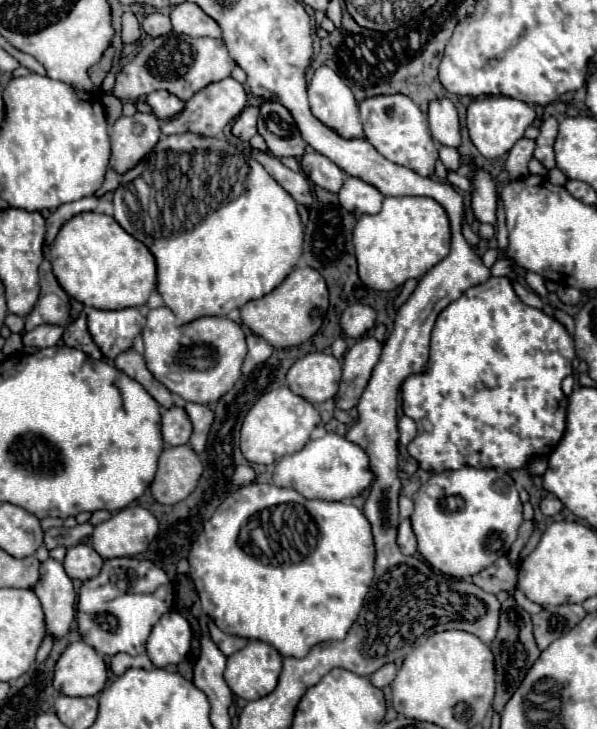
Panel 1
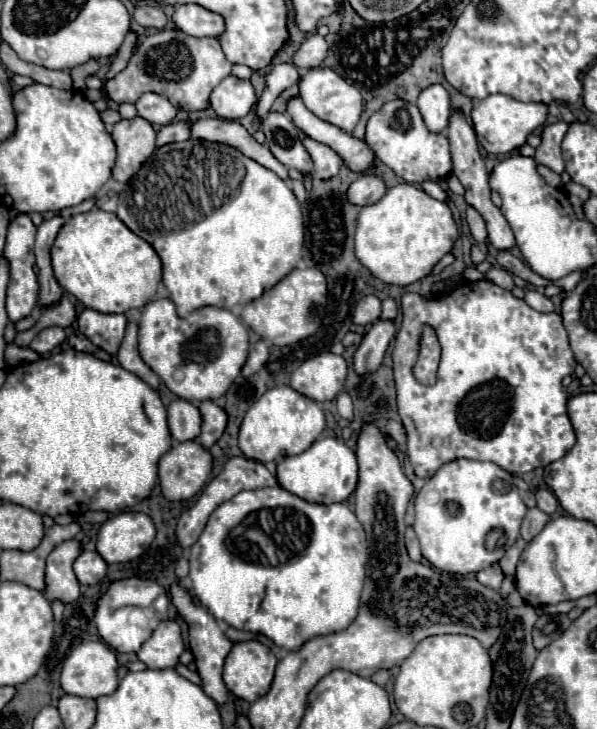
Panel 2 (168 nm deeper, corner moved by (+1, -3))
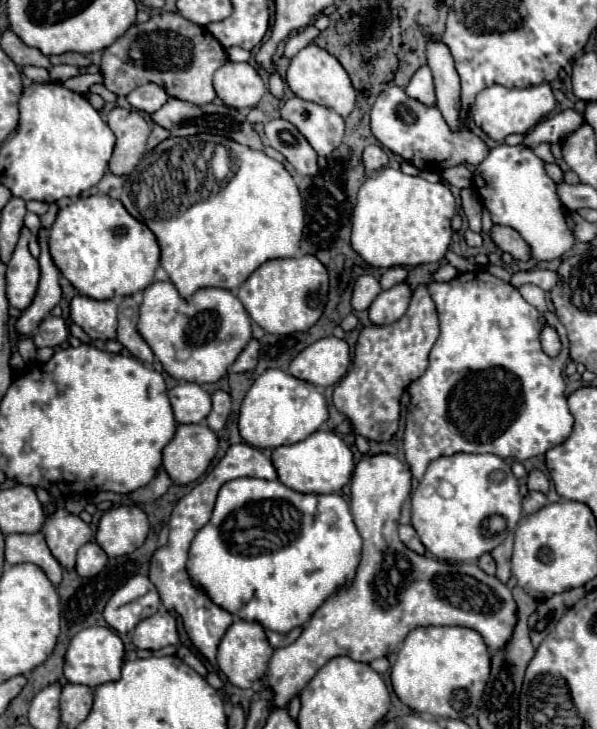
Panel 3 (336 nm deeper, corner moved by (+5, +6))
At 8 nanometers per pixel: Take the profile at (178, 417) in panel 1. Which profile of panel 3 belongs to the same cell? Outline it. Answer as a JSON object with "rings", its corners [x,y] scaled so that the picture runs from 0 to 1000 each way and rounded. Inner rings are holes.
{"rings":[[[303,524],[286,532],[283,551],[296,582],[333,582],[353,565],[353,543],[323,524]]]}

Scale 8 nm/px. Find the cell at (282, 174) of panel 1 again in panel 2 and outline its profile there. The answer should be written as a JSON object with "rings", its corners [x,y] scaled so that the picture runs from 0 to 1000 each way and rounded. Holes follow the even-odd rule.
{"rings":[[[370,160],[327,163],[317,169],[317,174],[320,174],[317,177],[320,191],[343,191],[343,193],[363,193],[363,196],[387,199],[400,204],[407,213],[437,224],[441,229],[461,235],[471,246],[481,246],[481,229],[471,226],[444,199],[430,196],[424,185],[400,166],[384,166]]]}

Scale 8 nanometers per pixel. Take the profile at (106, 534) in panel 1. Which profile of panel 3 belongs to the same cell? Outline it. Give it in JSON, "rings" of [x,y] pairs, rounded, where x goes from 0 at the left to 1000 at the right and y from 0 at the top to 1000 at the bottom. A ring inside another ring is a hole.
{"rings":[[[206,691],[169,708],[159,741],[179,763],[209,763],[243,743],[246,730],[246,705],[226,691]]]}

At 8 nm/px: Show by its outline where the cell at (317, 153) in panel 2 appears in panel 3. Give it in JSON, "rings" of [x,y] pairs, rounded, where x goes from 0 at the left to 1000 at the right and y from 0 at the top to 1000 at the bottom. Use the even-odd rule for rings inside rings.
{"rings":[[[497,132],[484,134],[471,145],[471,159],[484,165],[541,217],[554,214],[575,192],[575,162],[528,140],[514,140]]]}

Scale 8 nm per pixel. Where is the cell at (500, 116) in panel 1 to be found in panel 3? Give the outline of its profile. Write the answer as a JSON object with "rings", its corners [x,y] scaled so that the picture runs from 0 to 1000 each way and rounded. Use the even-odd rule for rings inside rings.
{"rings":[[[903,115],[889,121],[846,121],[822,118],[799,129],[796,143],[789,145],[792,167],[829,195],[843,195],[853,184],[883,184],[910,159],[930,148],[930,134],[920,115]]]}

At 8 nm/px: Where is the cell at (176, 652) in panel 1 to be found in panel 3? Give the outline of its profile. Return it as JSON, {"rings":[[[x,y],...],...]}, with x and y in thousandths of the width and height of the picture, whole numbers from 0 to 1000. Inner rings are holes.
{"rings":[[[266,837],[263,842],[236,850],[223,867],[223,883],[236,892],[270,892],[296,881],[300,872],[293,848],[276,837]]]}

